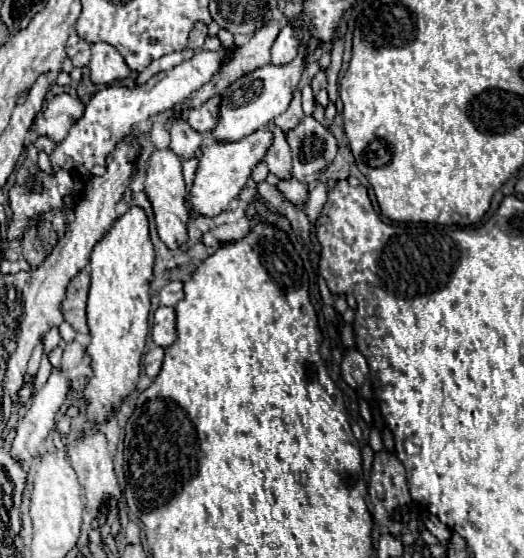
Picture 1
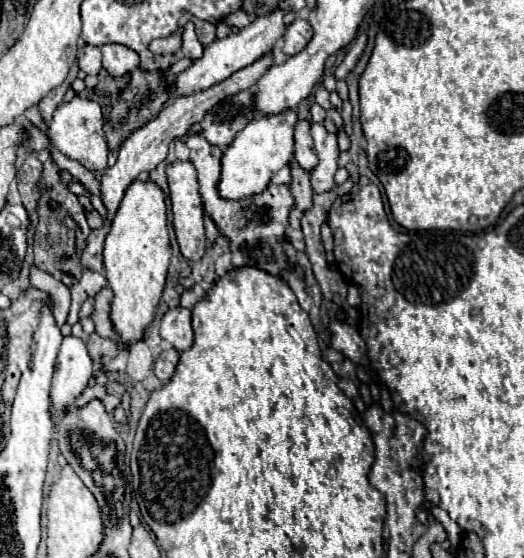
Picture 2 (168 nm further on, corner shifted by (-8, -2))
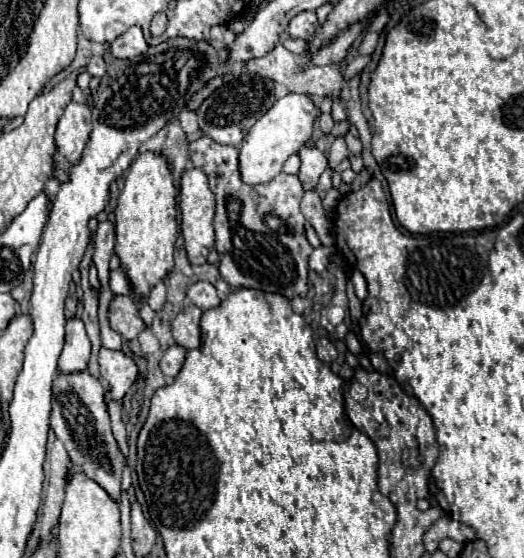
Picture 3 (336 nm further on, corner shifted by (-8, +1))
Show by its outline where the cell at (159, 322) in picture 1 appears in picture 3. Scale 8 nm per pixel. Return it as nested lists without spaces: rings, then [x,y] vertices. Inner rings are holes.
[[[188,305],[172,321],[172,337],[178,345],[194,349],[200,345],[200,315],[202,309]]]

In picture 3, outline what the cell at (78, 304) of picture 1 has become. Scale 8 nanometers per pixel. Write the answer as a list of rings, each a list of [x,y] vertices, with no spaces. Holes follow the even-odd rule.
[[[114,295],[108,307],[108,323],[110,327],[122,335],[124,339],[134,339],[140,331],[144,331],[144,323],[138,315],[136,301],[128,295]]]

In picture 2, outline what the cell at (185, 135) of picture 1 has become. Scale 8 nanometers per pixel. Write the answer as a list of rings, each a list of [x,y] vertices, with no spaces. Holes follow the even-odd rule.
[[[200,134],[190,136],[186,146],[190,148],[190,162],[198,170],[204,212],[214,220],[220,234],[228,240],[228,246],[232,252],[232,270],[238,270],[244,266],[254,266],[272,276],[288,280],[290,262],[284,252],[284,244],[288,240],[288,234],[286,234],[288,214],[290,214],[290,208],[294,206],[294,196],[290,192],[290,184],[280,184],[280,186],[270,184],[262,192],[262,196],[250,196],[250,198],[242,198],[242,200],[224,200],[218,192],[222,150],[218,146],[206,142],[206,138]]]

